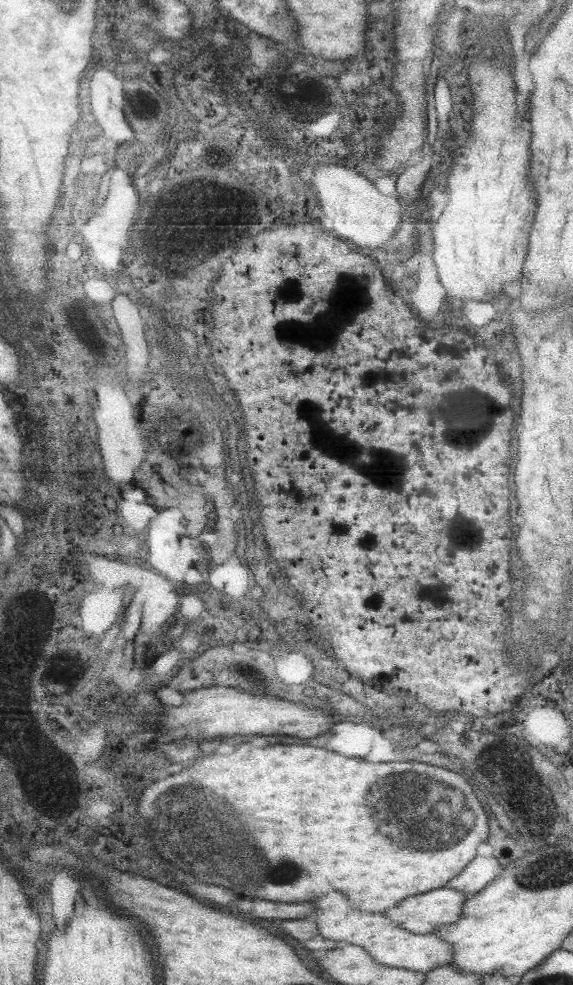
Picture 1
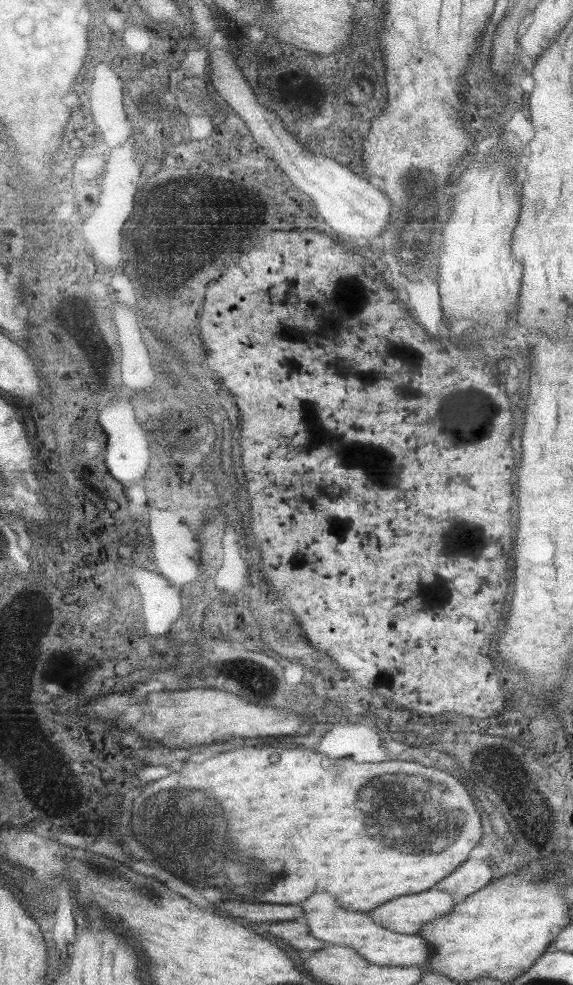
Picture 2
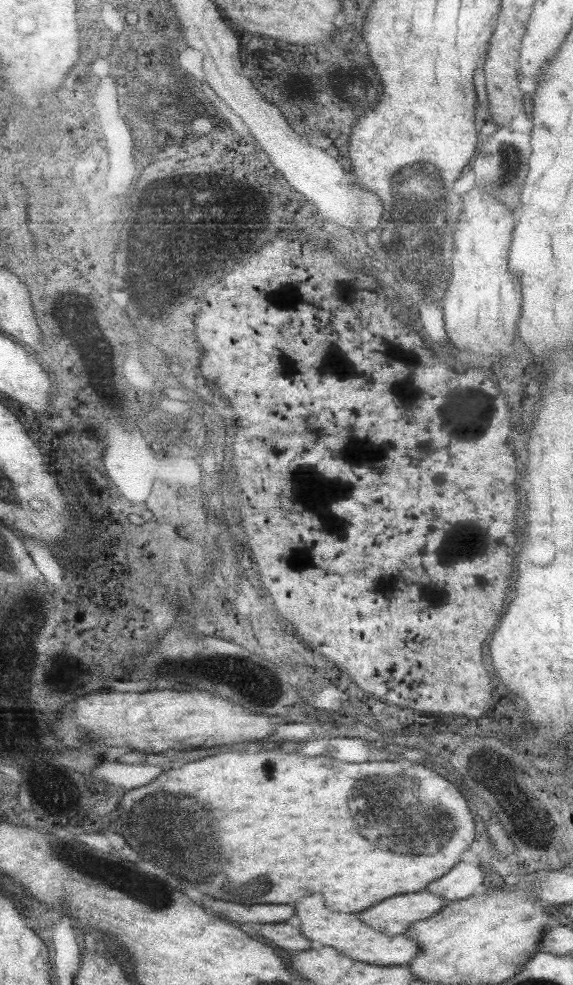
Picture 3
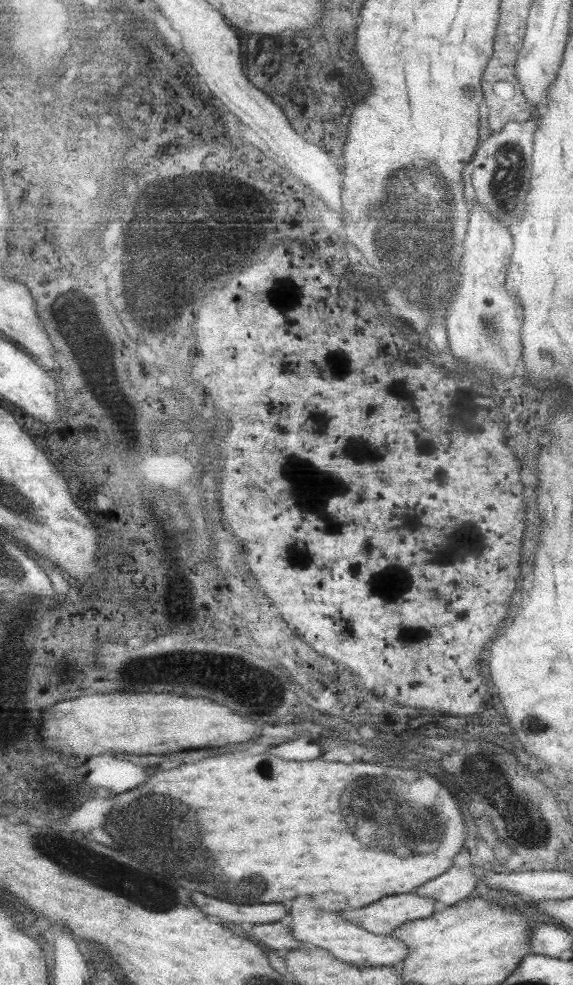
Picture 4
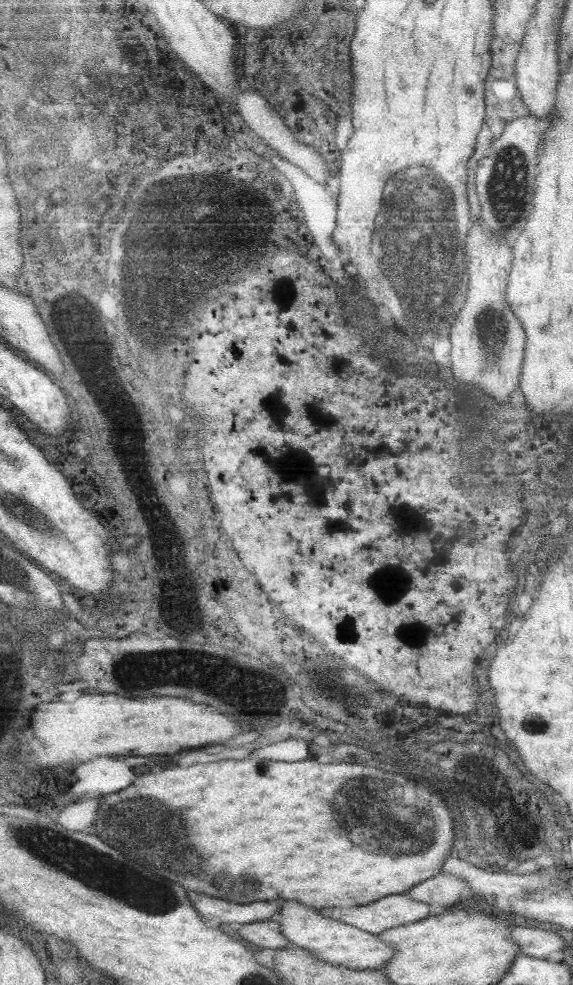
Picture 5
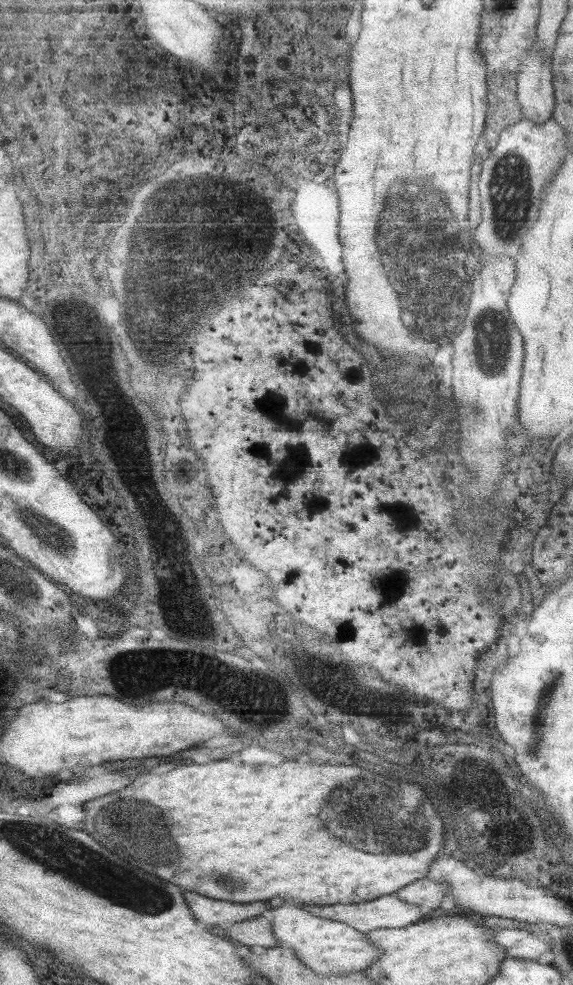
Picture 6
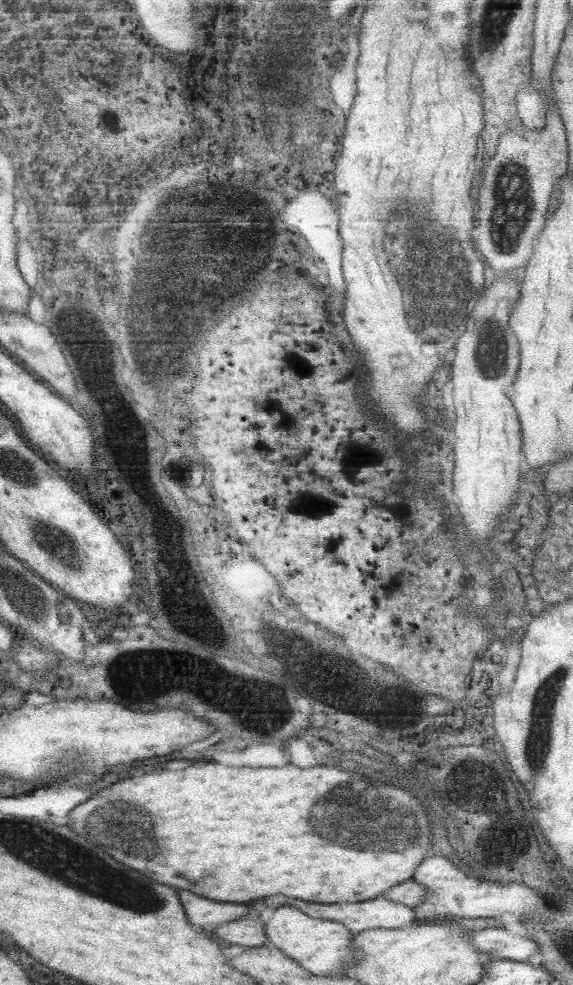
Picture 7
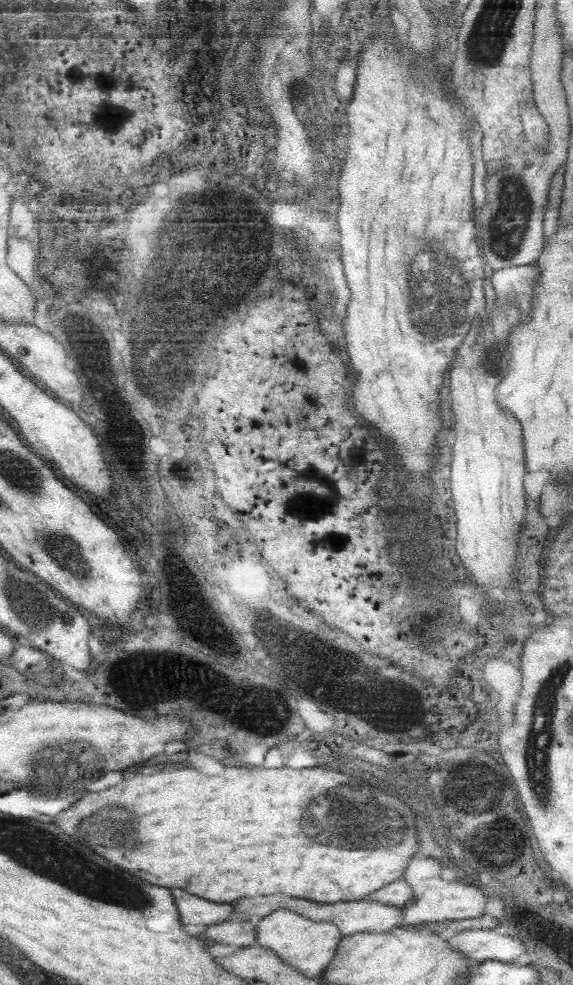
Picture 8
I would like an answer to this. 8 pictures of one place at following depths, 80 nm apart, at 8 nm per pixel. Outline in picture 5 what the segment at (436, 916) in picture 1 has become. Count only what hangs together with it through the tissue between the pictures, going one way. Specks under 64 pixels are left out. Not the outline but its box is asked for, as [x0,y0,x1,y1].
[317,894,431,936]

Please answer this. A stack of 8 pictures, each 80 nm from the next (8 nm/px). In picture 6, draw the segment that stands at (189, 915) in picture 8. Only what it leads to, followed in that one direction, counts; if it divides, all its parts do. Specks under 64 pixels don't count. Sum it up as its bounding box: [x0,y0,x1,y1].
[185,892,273,929]

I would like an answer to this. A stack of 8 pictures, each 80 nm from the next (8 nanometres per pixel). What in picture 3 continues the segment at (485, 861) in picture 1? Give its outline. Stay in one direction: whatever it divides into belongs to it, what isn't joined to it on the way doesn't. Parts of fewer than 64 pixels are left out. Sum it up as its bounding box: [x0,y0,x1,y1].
[426,860,489,902]

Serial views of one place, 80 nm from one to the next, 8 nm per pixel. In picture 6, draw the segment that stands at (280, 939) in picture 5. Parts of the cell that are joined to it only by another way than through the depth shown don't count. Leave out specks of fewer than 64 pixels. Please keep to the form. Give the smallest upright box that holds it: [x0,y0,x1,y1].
[226,915,281,949]

